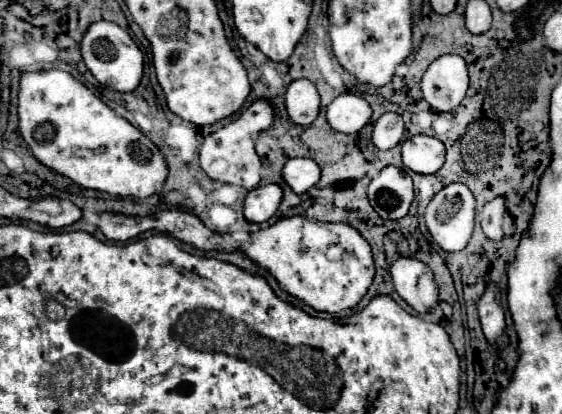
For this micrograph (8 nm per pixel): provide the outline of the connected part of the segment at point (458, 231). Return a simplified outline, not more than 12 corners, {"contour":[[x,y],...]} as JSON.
{"contour":[[465,184],[433,196],[425,224],[445,252],[467,246],[475,196]]}

